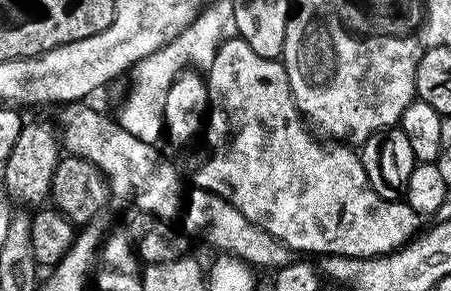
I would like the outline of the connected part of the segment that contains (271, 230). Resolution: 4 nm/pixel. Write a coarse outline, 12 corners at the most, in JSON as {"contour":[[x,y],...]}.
{"contour":[[244,40],[206,69],[190,183],[295,254],[386,256],[420,231],[354,147],[299,115]]}

